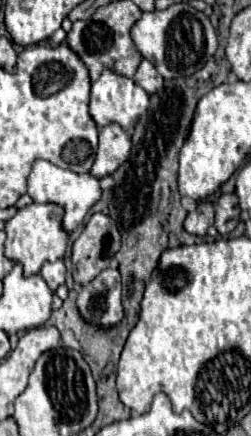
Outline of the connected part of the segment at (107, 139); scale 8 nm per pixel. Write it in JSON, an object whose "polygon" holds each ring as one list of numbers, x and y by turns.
{"polygon":[[112,122,112,124,100,128,100,144,98,144,98,152,96,152,96,162,90,172,96,178,112,174,122,162,126,162,130,148,132,148,130,136,120,124]]}

